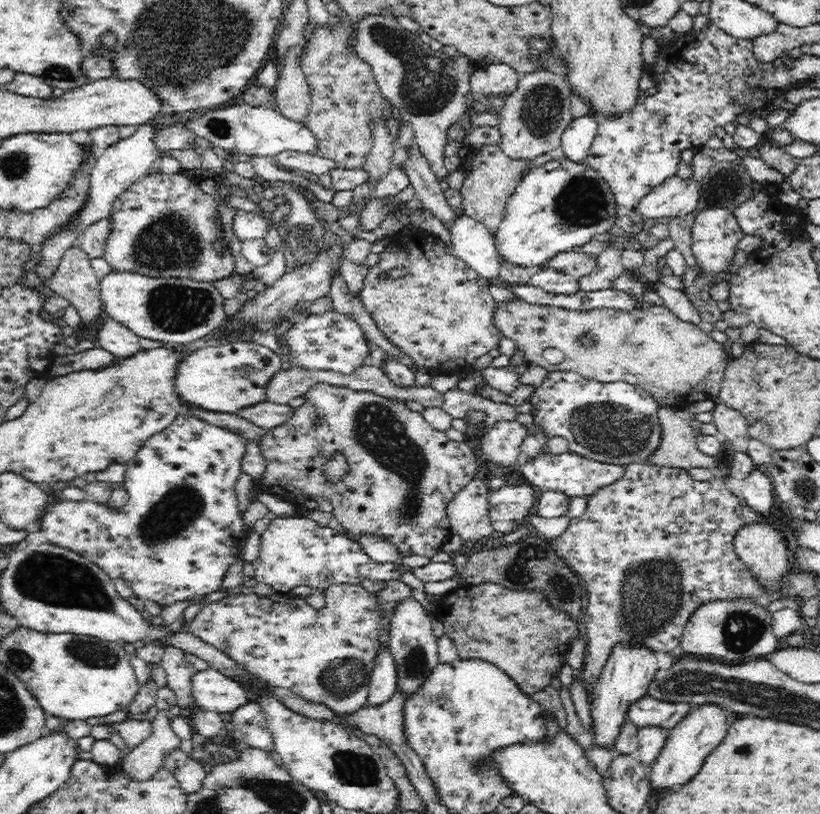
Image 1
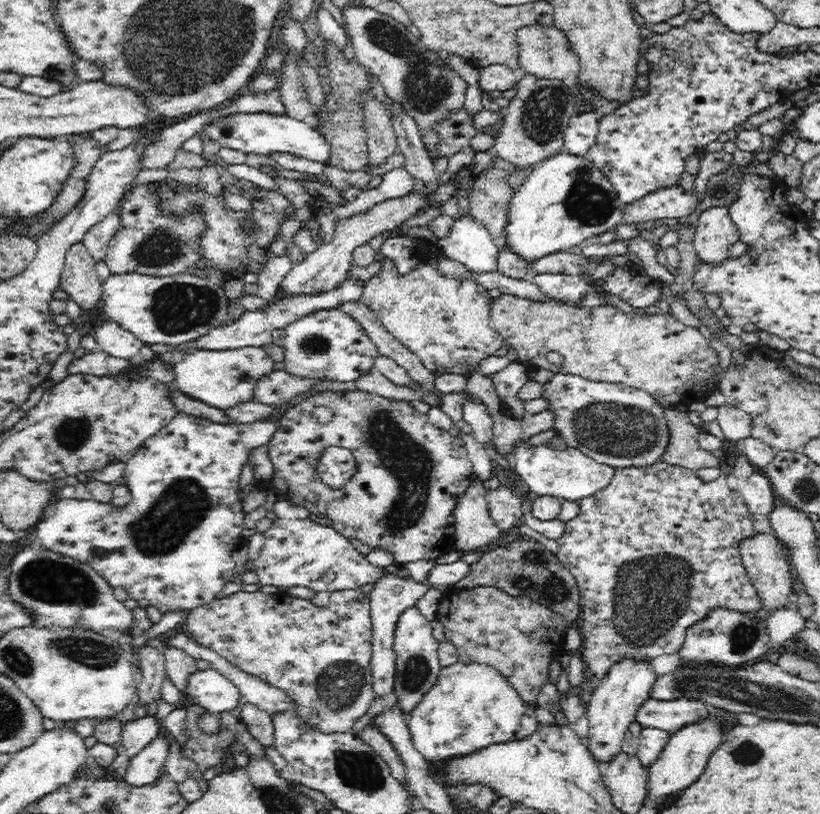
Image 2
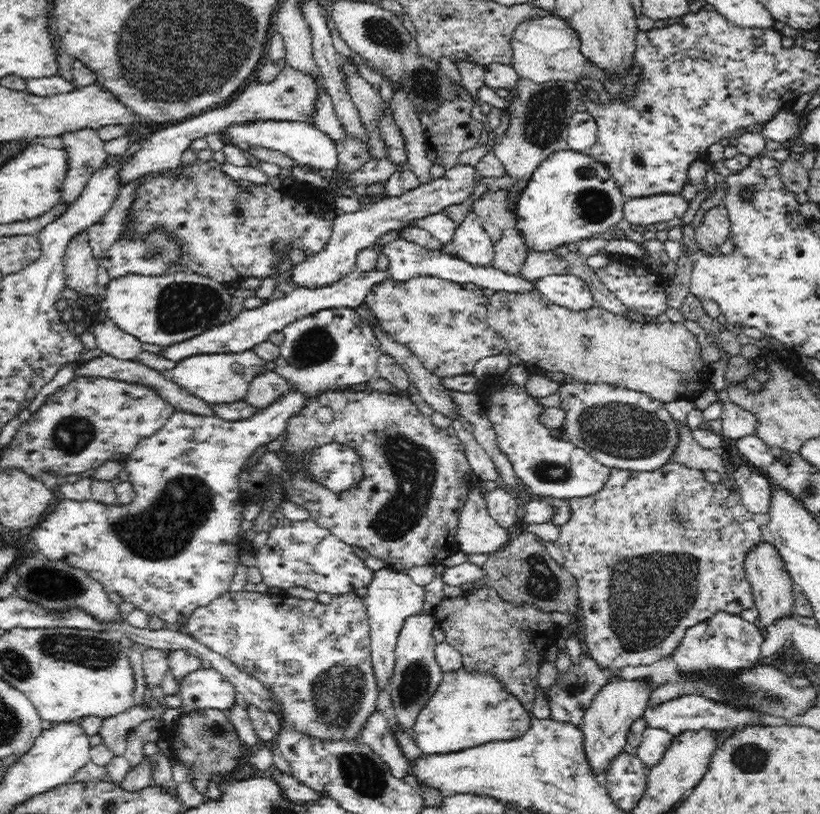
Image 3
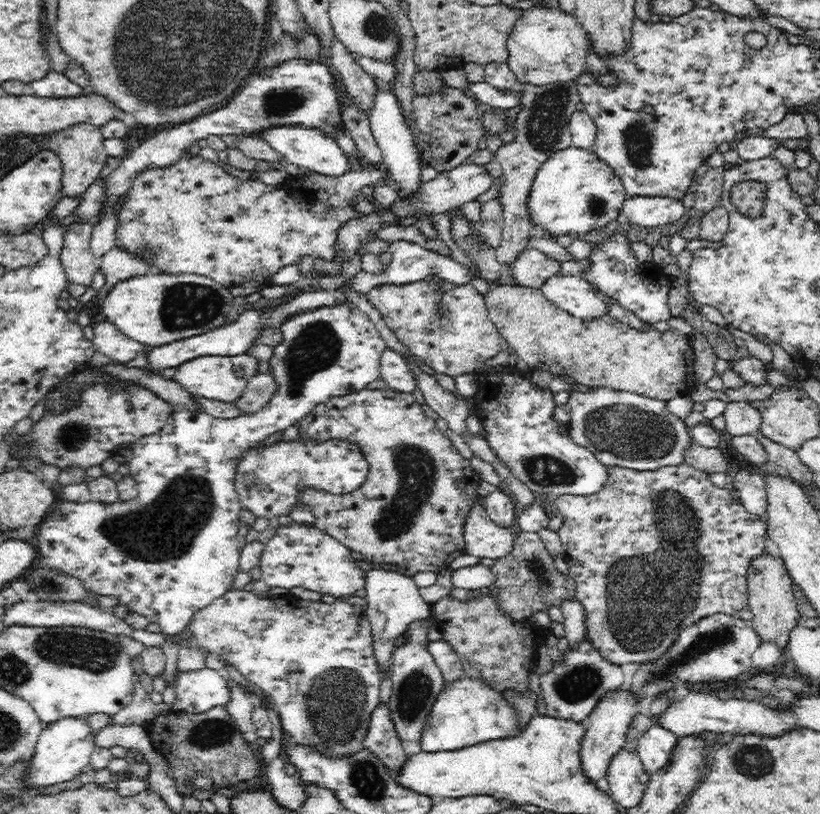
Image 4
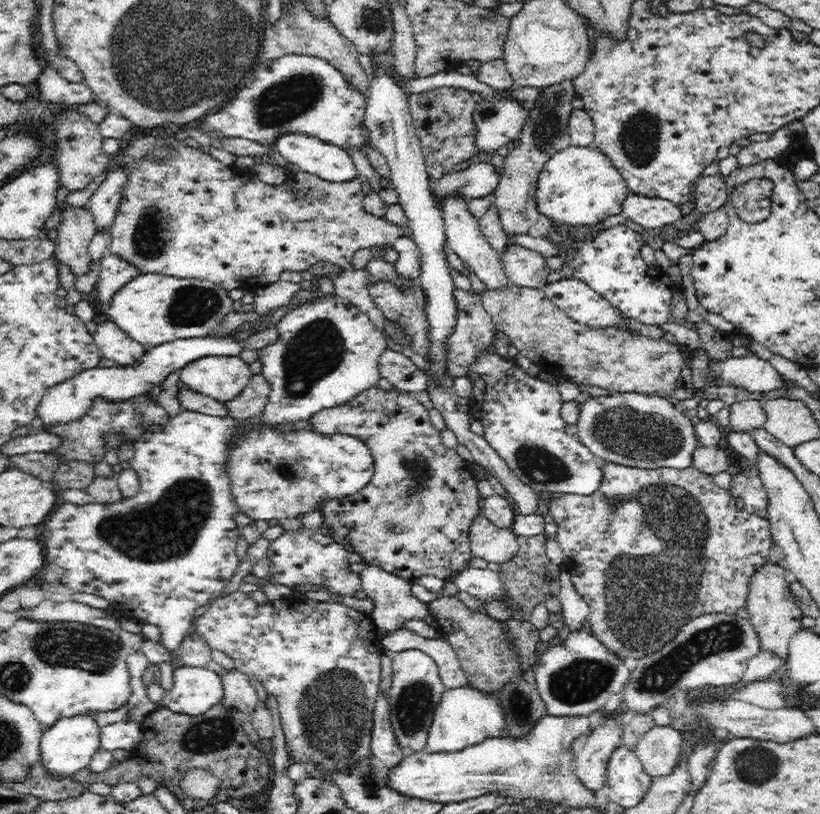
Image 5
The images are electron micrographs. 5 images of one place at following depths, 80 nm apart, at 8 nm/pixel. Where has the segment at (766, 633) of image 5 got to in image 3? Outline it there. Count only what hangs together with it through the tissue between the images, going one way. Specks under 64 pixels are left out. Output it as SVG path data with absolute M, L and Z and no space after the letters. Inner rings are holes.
M758 540L756 544L748 548L743 565L745 566L747 579L754 593L755 608L759 612L759 625L762 626L762 629L770 624L772 620L776 620L776 618L780 618L780 616L784 616L791 609L794 609L793 580L786 563L784 563L784 559L782 559L774 543Z

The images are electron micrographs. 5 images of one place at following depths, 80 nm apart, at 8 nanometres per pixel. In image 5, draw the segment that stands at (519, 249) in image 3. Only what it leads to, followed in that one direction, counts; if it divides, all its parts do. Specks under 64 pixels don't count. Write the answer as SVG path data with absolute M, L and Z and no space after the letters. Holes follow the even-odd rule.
M564 80L560 84L546 86L540 92L540 96L534 100L534 108L528 110L526 126L522 128L518 140L504 151L501 177L498 186L493 192L493 199L499 219L502 223L508 246L516 245L513 238L517 234L526 234L538 220L538 209L536 209L534 194L538 176L543 166L556 154L570 144L568 132L569 118L574 108L572 99L576 98L575 88L571 80Z

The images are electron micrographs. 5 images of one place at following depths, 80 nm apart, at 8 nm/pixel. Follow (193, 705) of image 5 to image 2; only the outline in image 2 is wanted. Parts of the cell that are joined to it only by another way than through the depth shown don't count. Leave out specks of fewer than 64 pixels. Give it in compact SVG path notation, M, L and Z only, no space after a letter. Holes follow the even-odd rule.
M205 669L189 678L188 698L192 704L200 705L210 713L230 712L238 708L242 700L241 690L221 671Z

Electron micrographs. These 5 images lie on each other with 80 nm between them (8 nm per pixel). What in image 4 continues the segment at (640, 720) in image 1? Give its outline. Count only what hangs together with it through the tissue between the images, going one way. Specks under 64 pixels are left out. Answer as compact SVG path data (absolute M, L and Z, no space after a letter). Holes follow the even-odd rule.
M692 691L681 701L668 704L666 710L654 718L654 724L658 724L674 733L679 738L684 735L698 735L704 730L710 732L734 732L738 734L781 735L788 729L798 726L796 713L780 713L767 709L758 702L746 702L744 699L721 699L710 693Z

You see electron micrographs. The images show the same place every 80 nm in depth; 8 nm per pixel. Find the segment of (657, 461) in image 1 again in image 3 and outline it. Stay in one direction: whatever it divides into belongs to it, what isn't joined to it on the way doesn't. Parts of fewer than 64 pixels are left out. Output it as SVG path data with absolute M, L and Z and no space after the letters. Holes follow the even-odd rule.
M674 420L678 438L676 438L676 444L672 448L668 462L699 471L711 469L725 476L724 460L715 450L704 448L699 442L696 442L693 435L696 428L692 430L686 420Z

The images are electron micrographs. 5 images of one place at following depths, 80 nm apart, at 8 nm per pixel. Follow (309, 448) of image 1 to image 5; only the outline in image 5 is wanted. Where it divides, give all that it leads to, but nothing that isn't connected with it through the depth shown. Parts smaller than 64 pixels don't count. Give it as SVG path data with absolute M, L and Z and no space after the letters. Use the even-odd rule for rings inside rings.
M378 386L370 387L368 390L360 392L358 396L354 396L350 402L344 403L343 406L320 410L317 414L312 415L311 418L308 419L308 425L308 428L314 432L322 434L340 433L362 439L362 441L370 447L370 456L374 457L374 468L376 468L370 482L368 482L360 492L356 492L356 494L352 494L352 496L341 497L339 500L331 500L328 498L328 500L322 500L322 502L319 503L318 508L320 509L320 513L325 517L325 521L321 527L328 528L330 531L342 537L345 540L344 543L346 546L353 552L359 554L364 562L379 566L386 572L395 574L396 576L404 576L408 580L414 581L414 578L426 574L430 574L442 580L452 580L456 574L460 574L460 570L468 568L468 562L473 557L470 550L470 537L468 536L468 532L470 532L472 520L481 513L480 504L482 498L477 491L477 482L479 479L476 477L476 472L472 468L472 464L462 459L460 455L458 455L457 449L448 449L444 446L440 438L440 431L432 426L429 410L422 406L418 398L416 398L415 393L403 393L394 388L384 390Z

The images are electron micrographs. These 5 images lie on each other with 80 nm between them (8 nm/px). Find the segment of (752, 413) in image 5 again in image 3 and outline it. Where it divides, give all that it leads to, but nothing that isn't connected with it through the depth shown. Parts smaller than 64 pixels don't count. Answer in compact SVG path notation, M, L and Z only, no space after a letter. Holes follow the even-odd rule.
M730 402L722 403L722 436L728 436L732 440L738 440L748 435L754 435L757 419L746 410L731 404Z

